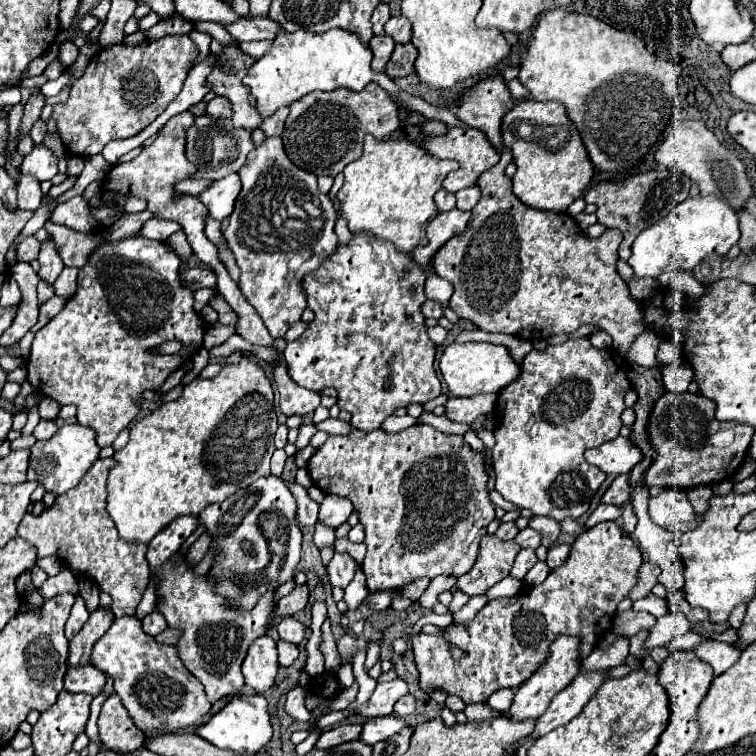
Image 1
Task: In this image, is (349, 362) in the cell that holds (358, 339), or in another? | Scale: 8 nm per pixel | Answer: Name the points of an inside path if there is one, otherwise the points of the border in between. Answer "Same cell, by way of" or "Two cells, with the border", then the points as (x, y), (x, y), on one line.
Same cell, by way of (350, 350)

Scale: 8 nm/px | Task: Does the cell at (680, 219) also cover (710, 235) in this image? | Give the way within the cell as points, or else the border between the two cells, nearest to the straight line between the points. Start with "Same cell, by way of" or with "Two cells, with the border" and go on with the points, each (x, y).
Same cell, by way of (696, 229)

